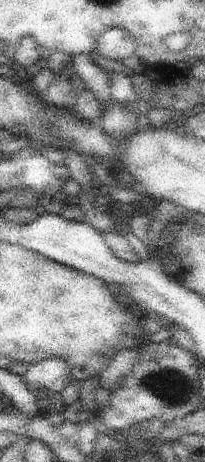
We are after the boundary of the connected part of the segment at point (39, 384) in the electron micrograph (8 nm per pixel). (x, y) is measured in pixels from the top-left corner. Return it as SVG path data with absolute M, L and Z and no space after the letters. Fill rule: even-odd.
M49 356L37 364L27 366L21 380L31 394L39 392L39 390L43 390L45 394L49 394L49 392L61 394L69 386L71 376L69 376L69 370L63 360Z

